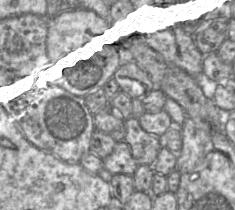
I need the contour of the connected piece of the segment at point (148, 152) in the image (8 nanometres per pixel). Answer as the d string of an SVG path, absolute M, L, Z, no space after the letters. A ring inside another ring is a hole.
M130 116L125 121L125 141L130 147L132 155L139 165L153 166L160 148L161 138L145 131L138 118Z

